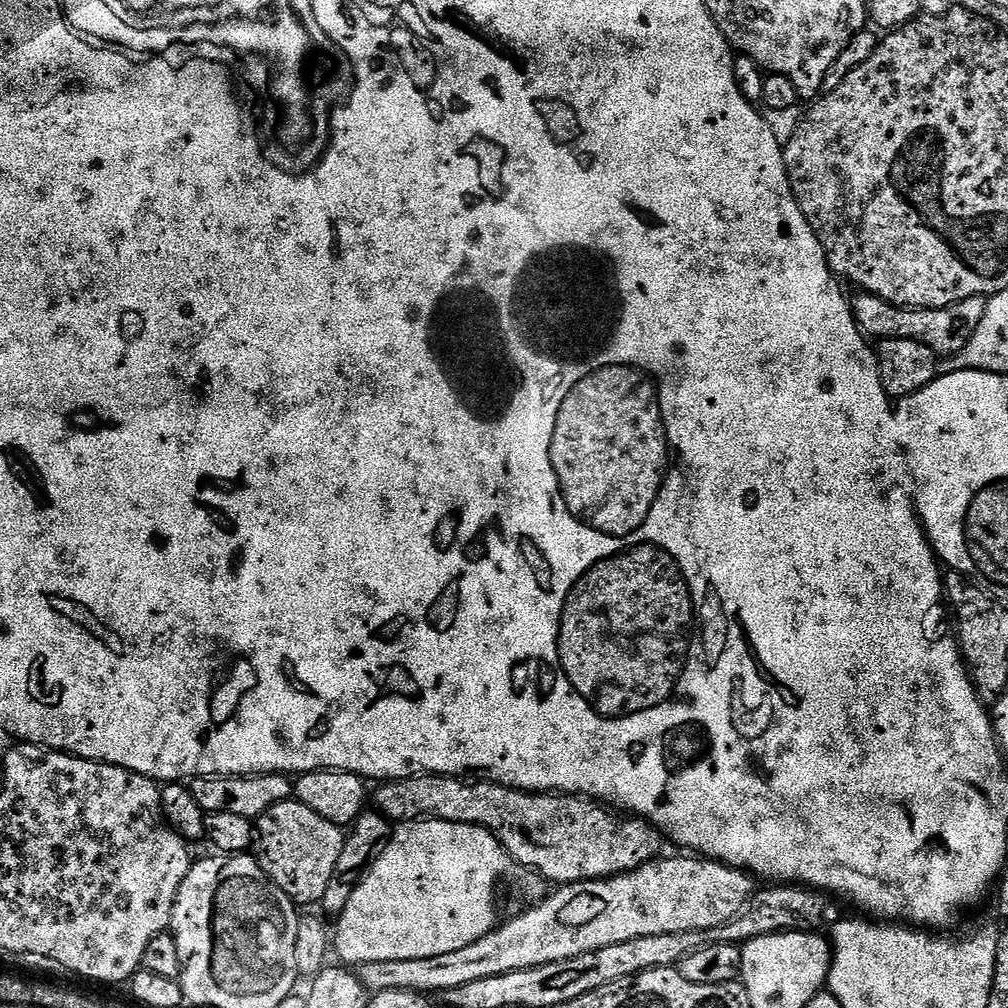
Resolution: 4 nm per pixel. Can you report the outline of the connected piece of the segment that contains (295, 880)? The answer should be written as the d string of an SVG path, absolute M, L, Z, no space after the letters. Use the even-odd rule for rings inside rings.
M294 798L278 802L278 806L270 806L266 814L257 816L254 821L254 855L260 869L297 906L319 905L323 901L338 854L342 854L344 838L345 833L341 829Z

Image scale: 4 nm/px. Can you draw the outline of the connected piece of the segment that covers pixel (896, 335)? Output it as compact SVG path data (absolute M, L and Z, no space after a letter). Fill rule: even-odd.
M860 294L857 297L857 300L851 301L852 314L860 331L869 339L918 341L942 358L950 354L957 355L968 345L969 338L974 334L974 330L978 330L978 322L982 322L988 309L988 300L983 296L966 298L960 304L937 309L898 308L885 303L877 296ZM876 304L880 304L884 312L876 312Z

